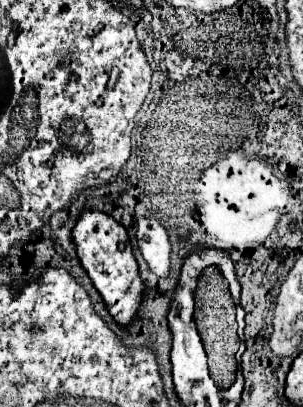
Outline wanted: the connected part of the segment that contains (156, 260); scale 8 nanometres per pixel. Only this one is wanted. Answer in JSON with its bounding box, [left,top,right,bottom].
[138,216,172,278]

